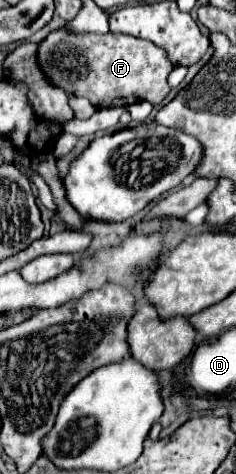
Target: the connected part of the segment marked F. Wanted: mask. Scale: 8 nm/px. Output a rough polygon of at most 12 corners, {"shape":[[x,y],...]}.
{"shape":[[78,33],[38,45],[44,77],[94,107],[158,105],[174,69],[152,41]]}

